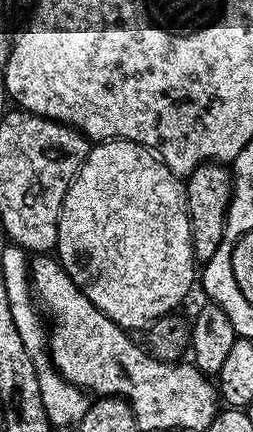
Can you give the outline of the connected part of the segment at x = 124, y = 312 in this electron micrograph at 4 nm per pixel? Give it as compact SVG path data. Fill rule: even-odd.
M109 139L100 141L89 150L88 156L80 166L79 171L72 178L72 184L68 187L66 197L62 201L60 220L58 221L58 237L54 248L55 258L66 269L66 273L78 285L80 292L94 304L98 310L110 317L117 325L127 329L129 332L143 332L152 326L156 319L163 315L171 315L177 310L176 307L188 295L192 282L198 279L198 264L192 252L192 238L190 237L190 217L188 216L188 192L181 176L173 173L170 168L160 160L159 155L153 153L149 148L143 147L141 143L126 141L125 139Z

